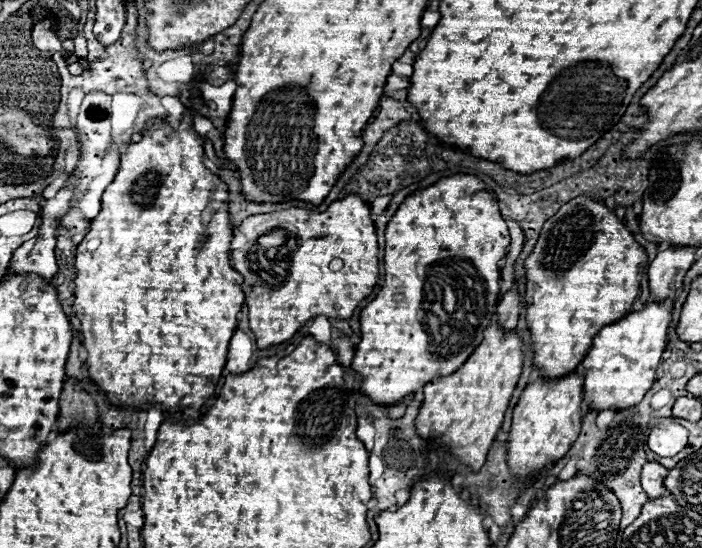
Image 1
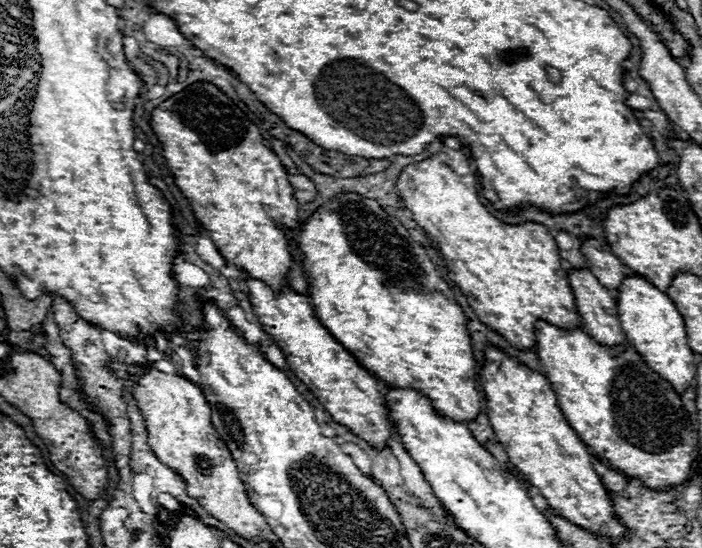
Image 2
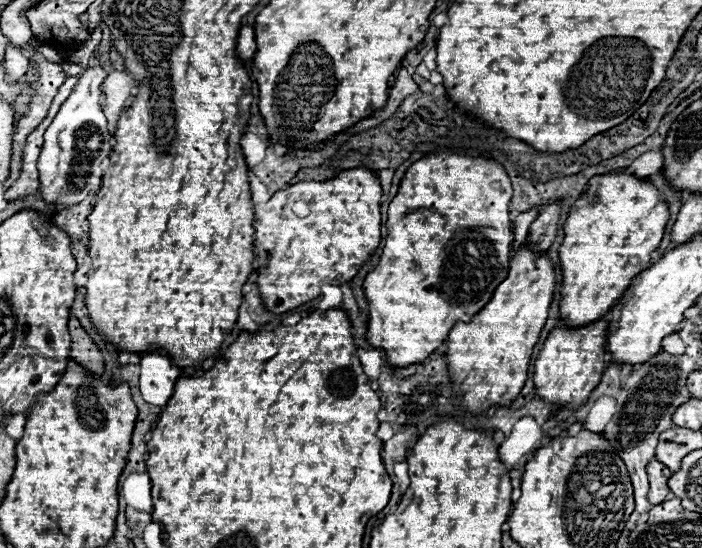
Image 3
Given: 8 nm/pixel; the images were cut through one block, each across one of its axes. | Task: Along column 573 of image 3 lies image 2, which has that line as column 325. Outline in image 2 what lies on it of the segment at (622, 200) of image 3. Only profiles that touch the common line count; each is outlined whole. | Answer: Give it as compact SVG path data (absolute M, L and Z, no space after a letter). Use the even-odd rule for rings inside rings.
M338 194L290 238L304 254L304 268L312 278L310 302L320 322L346 346L354 350L358 360L376 374L386 386L410 388L426 394L438 414L452 422L472 422L482 408L482 396L476 382L476 358L472 338L468 334L466 316L456 302L454 292L440 278L426 248L412 240L410 232L392 216L388 216L376 200L358 194Z

